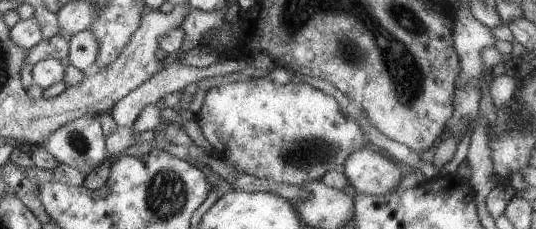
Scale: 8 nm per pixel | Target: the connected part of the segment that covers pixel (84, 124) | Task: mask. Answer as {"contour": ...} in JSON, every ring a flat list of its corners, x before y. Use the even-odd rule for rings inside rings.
{"contour":[[84,115,76,120,66,123,53,133,46,136,41,144,52,156,55,156,60,164,74,167,81,173,89,174,109,159,109,152,105,145,105,136,100,127,100,121,94,115]]}

